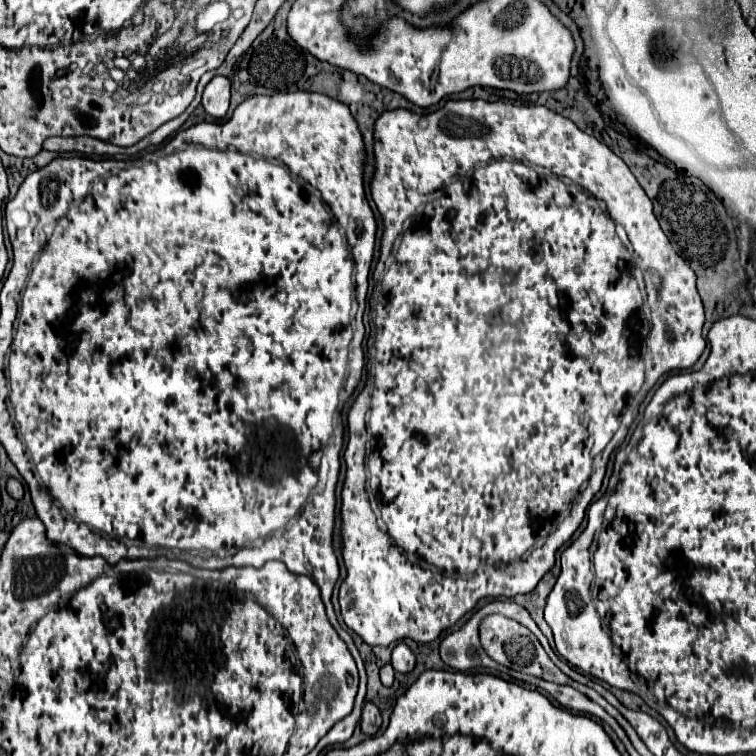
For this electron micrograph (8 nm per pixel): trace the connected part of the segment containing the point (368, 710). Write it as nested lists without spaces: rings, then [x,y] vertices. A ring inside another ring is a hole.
[[[365,702],[363,716],[361,716],[361,730],[367,736],[373,736],[379,730],[379,726],[381,726],[381,712],[379,712],[379,708],[373,702]]]

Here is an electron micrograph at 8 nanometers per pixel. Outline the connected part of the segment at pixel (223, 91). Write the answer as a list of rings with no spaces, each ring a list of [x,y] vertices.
[[[215,76],[203,92],[203,108],[213,118],[223,118],[229,108],[229,80],[223,76]]]

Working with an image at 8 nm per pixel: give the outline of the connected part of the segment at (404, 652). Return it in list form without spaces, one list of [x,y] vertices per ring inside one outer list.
[[[399,642],[395,648],[393,648],[393,658],[391,658],[391,664],[397,672],[411,672],[415,668],[415,654],[409,650],[407,644]]]

